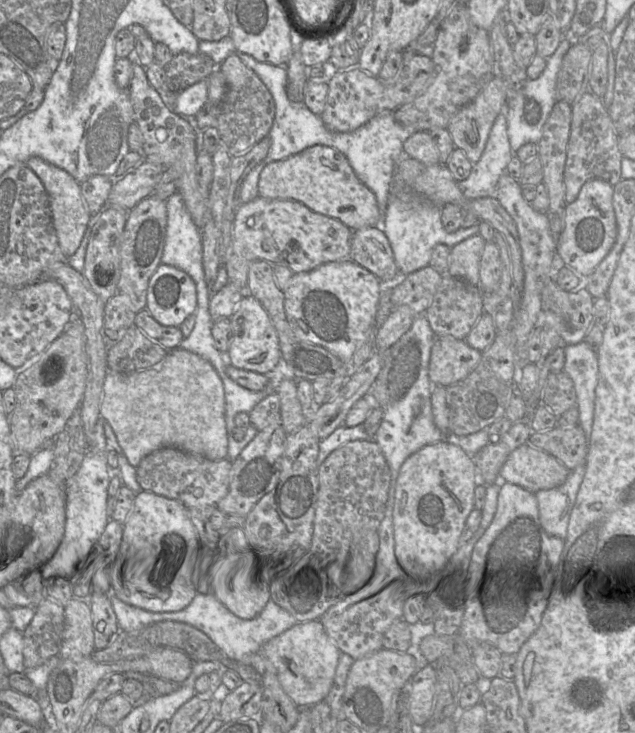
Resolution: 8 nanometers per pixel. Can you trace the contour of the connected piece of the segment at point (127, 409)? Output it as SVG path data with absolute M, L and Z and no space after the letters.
M182 348L167 351L158 365L145 370L130 374L108 370L103 383L100 417L110 425L123 454L135 469L145 457L164 448L177 448L212 461L227 458L228 433L222 380L207 360Z

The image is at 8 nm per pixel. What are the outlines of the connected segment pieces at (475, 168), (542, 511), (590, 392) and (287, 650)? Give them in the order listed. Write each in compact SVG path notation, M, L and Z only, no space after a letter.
M501 112L489 133L479 161L473 164L470 175L457 182L458 188L468 199L495 197L500 176L514 155L511 149L506 113Z
M582 463L569 471L562 485L535 493L542 528L560 541L566 538L570 514L585 472L586 463Z
M585 341L564 346L563 371L571 378L577 395L578 425L582 428L587 447L592 433L595 391L599 379L598 355Z
M316 618L300 621L272 638L262 646L261 654L274 667L285 693L299 708L306 708L326 699L341 651L326 632L322 618Z

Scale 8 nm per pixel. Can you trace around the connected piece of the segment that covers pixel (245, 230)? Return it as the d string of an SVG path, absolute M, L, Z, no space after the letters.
M258 196L241 204L235 214L232 243L224 262L229 282L240 291L247 291L251 262L265 260L284 265L293 273L307 272L321 264L351 260L353 230L341 221L313 212L295 200L268 199Z

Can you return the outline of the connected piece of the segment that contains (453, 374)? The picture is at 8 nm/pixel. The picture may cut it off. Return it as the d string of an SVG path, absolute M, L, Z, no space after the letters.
M449 335L435 336L431 348L428 377L432 385L448 387L465 379L477 366L481 352L470 347L466 340L459 340Z

